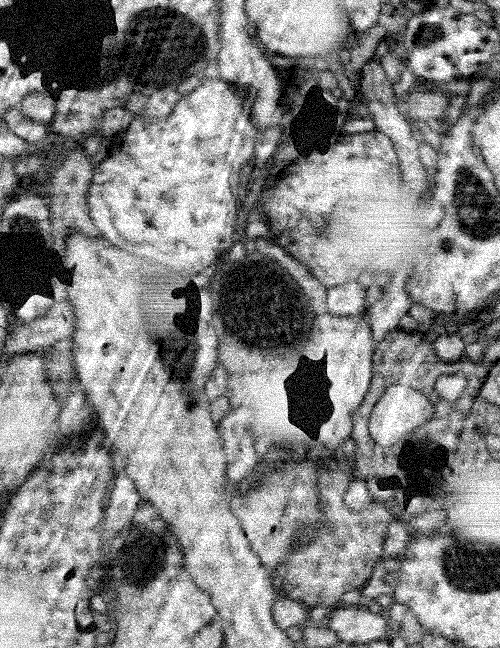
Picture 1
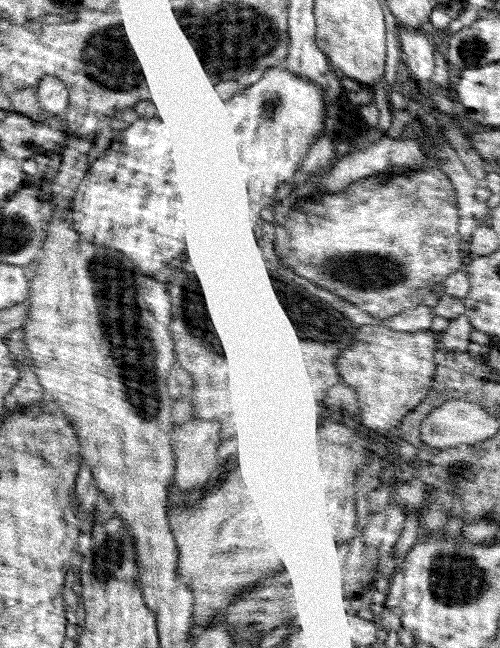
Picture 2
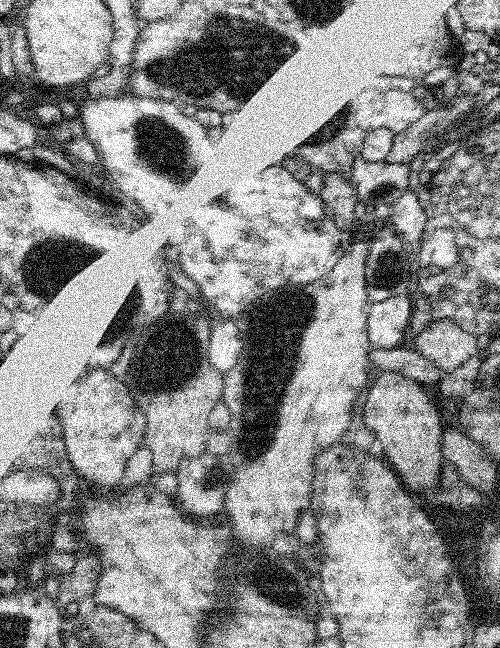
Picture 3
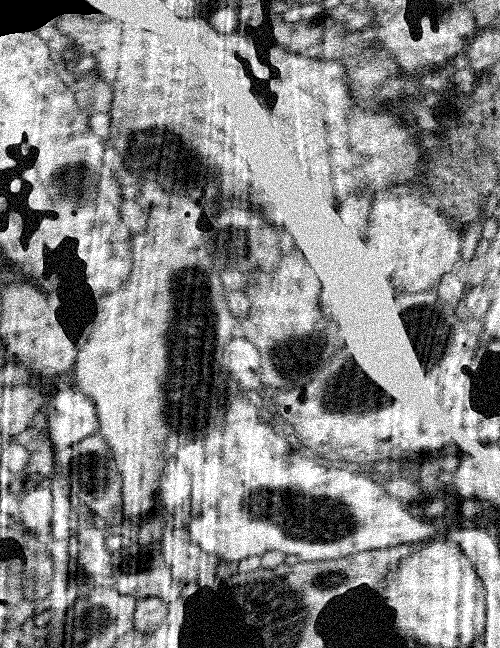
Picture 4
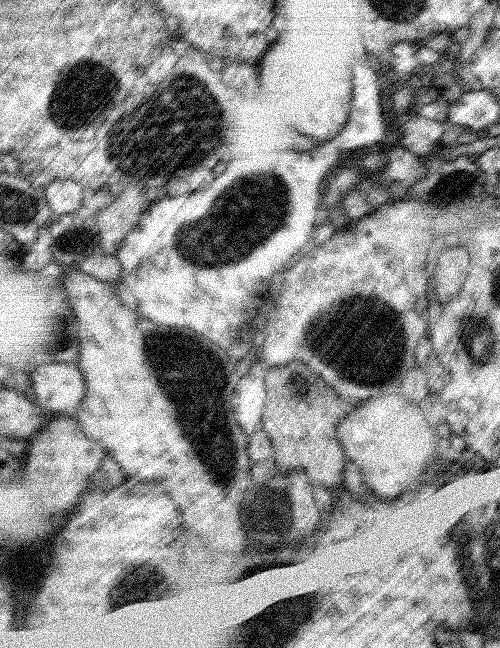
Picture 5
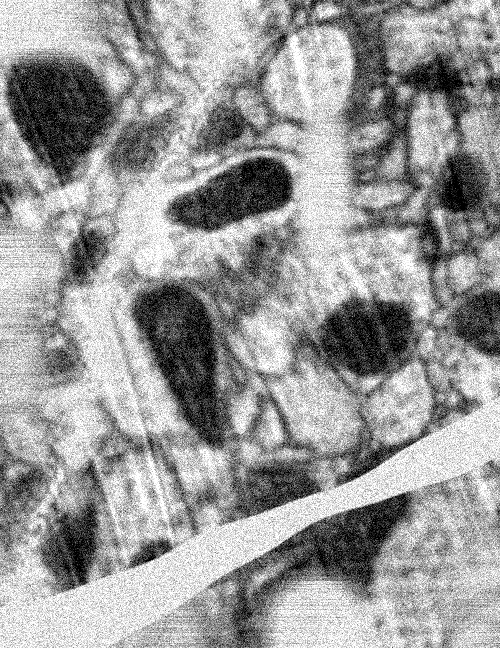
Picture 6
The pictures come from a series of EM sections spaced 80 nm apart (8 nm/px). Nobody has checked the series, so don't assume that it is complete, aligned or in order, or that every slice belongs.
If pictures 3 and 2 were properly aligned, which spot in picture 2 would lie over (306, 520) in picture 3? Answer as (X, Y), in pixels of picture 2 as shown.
(92, 467)

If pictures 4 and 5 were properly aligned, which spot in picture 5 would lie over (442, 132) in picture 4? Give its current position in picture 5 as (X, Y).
(480, 581)

